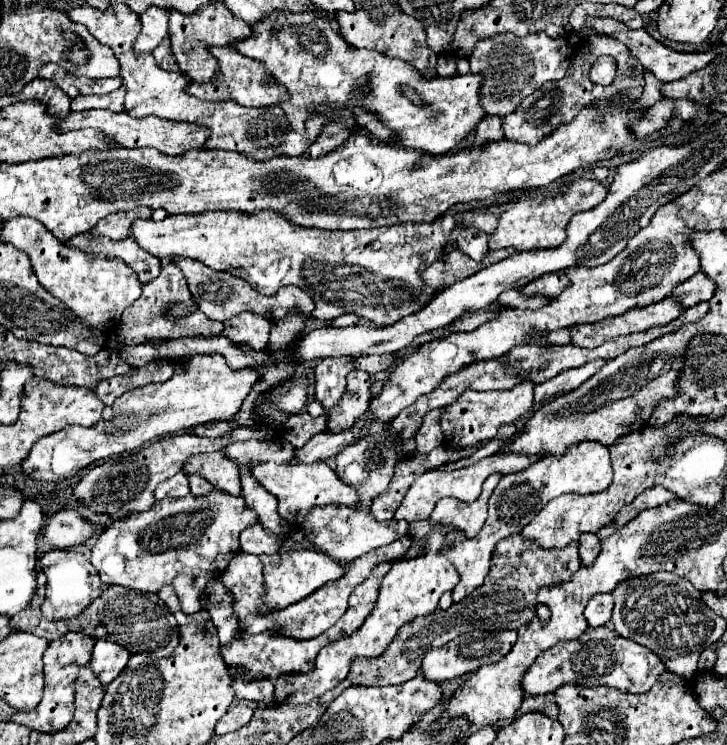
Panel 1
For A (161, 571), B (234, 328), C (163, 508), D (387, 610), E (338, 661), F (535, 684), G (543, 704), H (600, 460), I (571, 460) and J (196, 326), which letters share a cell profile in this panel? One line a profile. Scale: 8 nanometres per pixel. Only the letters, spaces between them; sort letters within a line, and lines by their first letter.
A C
B
D E
F
G
H I
J

